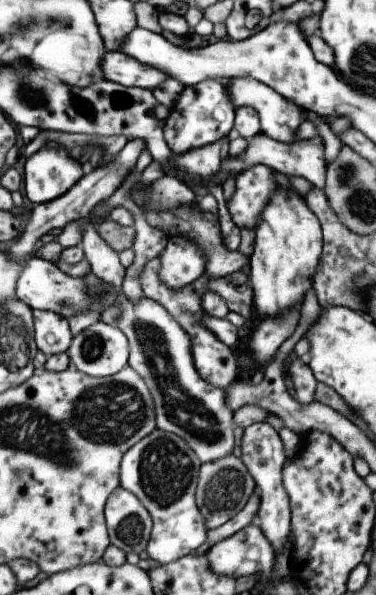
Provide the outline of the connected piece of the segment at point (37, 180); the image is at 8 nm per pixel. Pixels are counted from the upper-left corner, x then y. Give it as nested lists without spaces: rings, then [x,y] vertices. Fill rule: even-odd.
[[[45,144],[35,153],[25,159],[22,178],[24,181],[24,196],[33,205],[49,203],[62,196],[85,173],[85,166],[59,144]]]

